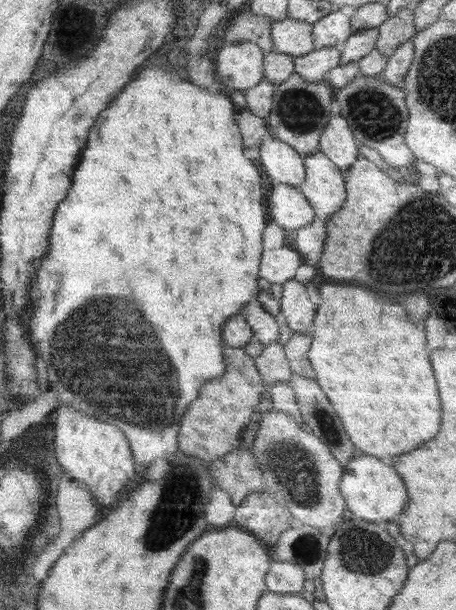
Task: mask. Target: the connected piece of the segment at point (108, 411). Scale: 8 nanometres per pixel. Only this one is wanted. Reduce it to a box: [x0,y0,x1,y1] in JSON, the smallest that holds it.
[29,68,268,467]

